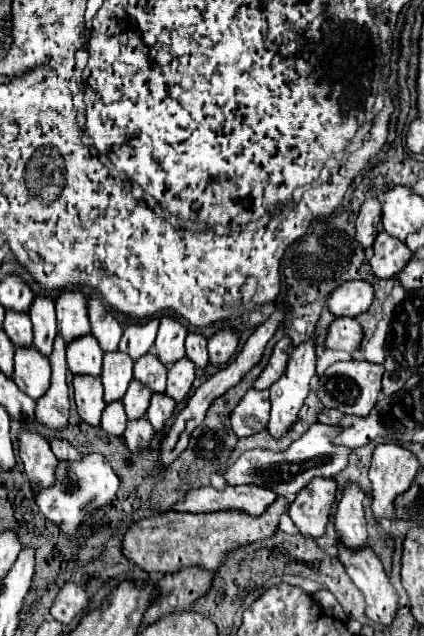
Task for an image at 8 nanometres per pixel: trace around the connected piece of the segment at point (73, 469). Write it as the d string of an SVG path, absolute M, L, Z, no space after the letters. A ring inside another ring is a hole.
M88 453L74 463L58 461L54 487L38 491L36 503L46 519L56 523L66 535L74 535L80 523L84 523L92 511L96 511L104 503L112 503L116 491L118 491L118 477L112 471L110 463L100 453Z

